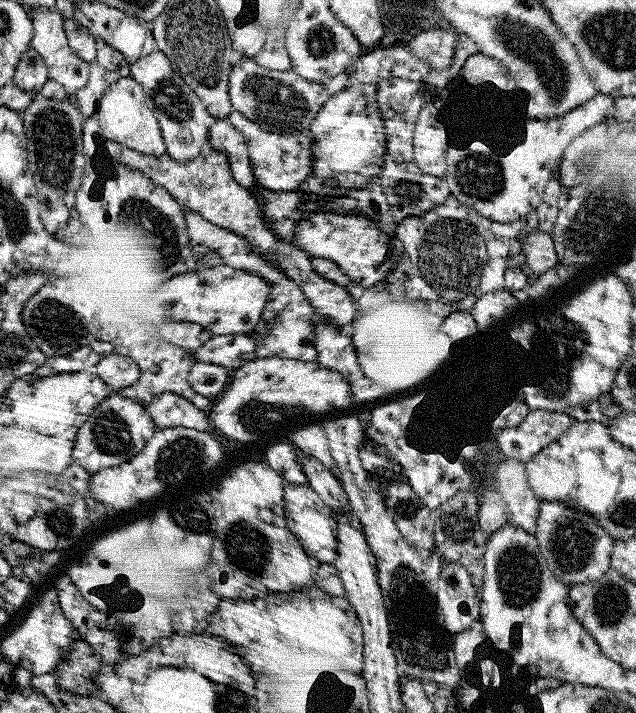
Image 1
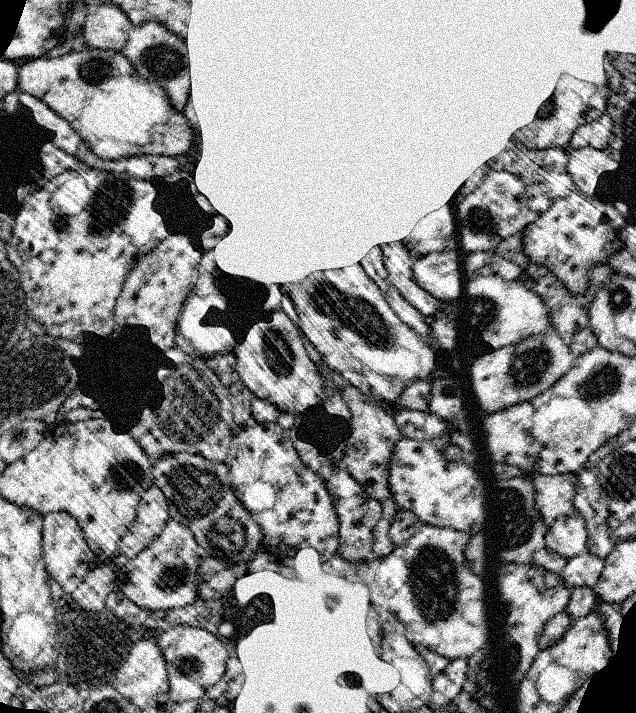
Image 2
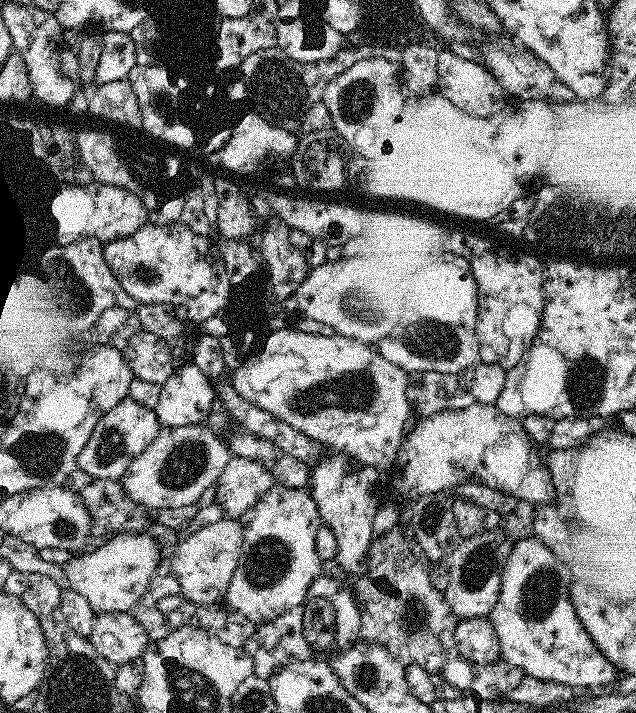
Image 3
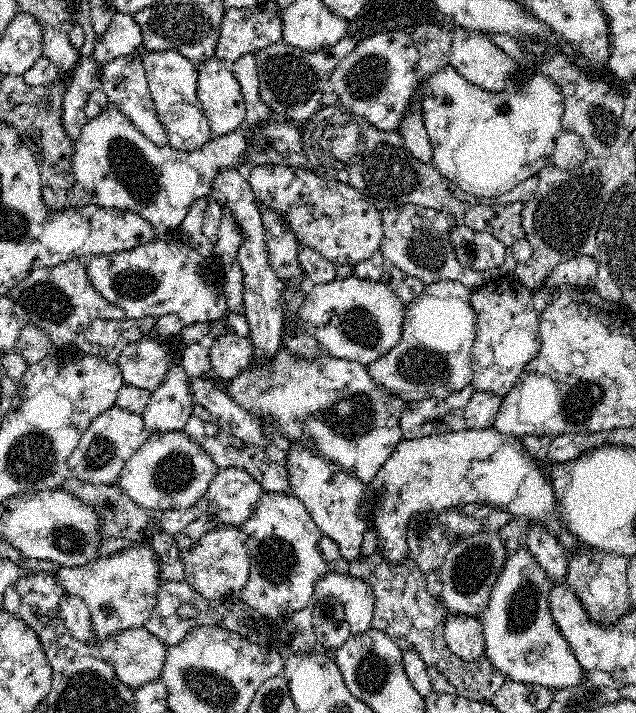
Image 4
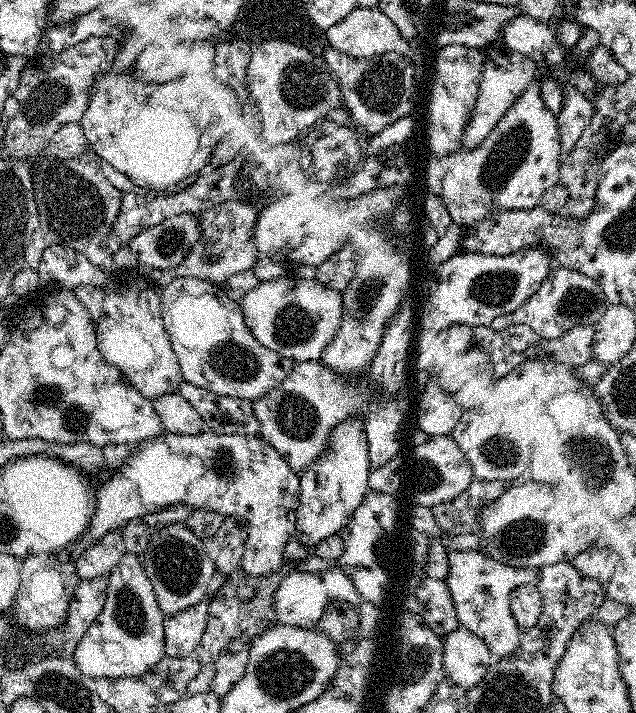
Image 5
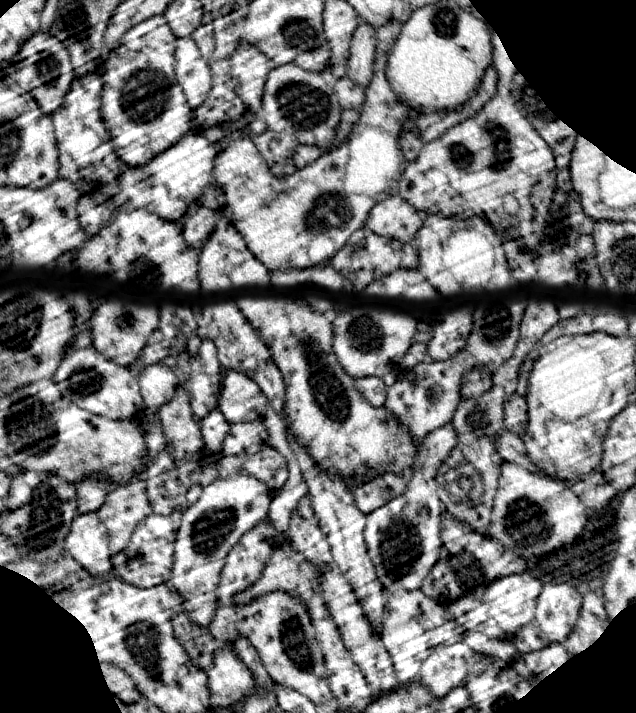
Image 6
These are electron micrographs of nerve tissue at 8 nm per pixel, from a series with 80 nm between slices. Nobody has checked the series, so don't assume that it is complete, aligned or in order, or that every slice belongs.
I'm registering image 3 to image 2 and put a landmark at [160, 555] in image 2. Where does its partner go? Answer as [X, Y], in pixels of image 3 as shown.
[377, 120]

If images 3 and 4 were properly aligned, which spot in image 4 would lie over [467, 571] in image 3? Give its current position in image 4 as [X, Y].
[459, 576]

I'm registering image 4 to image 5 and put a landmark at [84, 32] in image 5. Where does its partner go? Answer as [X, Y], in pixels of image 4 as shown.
[561, 46]

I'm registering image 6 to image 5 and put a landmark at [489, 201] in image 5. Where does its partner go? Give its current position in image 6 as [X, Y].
[275, 580]

